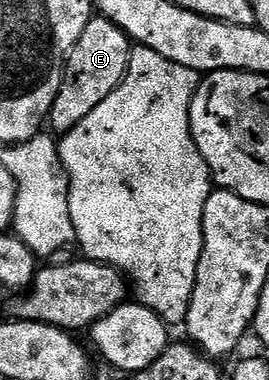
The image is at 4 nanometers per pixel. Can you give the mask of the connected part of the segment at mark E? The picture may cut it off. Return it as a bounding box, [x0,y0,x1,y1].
[49,16,133,136]

